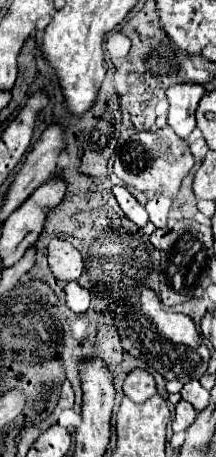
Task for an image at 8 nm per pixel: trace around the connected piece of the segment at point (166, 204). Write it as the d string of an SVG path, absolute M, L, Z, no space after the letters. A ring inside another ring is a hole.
M153 195L149 199L149 203L145 205L147 213L149 213L149 221L159 227L159 229L165 229L167 227L167 215L171 211L171 199L165 197L165 195Z

